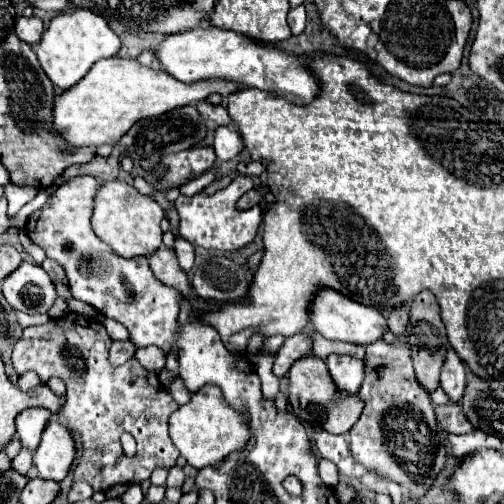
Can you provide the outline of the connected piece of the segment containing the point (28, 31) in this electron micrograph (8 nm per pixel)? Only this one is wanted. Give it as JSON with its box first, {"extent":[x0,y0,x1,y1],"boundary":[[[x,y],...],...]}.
{"extent":[14,16,44,44],"boundary":[[[32,16],[32,18],[18,18],[14,32],[20,40],[28,42],[28,44],[36,44],[44,32],[44,24],[40,18]]]}

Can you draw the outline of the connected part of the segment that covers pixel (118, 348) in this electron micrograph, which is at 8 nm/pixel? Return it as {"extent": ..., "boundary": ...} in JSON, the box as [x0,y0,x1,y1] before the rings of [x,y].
{"extent":[108,342,136,366],"boundary":[[[114,342],[112,348],[110,348],[110,356],[108,360],[114,364],[114,366],[120,366],[124,362],[128,362],[136,352],[136,346],[132,342]]]}

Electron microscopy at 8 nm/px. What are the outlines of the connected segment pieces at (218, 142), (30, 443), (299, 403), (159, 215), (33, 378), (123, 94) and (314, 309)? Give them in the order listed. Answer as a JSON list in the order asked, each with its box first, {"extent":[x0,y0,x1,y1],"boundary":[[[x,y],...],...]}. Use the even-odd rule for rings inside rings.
[{"extent":[214,126,242,162],"boundary":[[[218,126],[218,130],[214,132],[214,152],[222,162],[234,160],[242,152],[242,148],[242,138],[236,130],[232,130],[232,126]]]},{"extent":[16,408,50,452],"boundary":[[[30,408],[20,412],[20,416],[16,416],[16,434],[20,438],[22,448],[34,452],[38,442],[40,442],[40,434],[44,430],[44,426],[50,420],[50,412],[46,408]]]},{"extent":[288,356,362,434],"boundary":[[[306,356],[292,364],[292,368],[288,372],[288,402],[294,410],[294,414],[312,426],[324,428],[326,432],[344,434],[360,418],[362,404],[360,404],[360,400],[356,400],[356,396],[354,396],[354,400],[344,400],[344,404],[332,404],[334,394],[336,394],[336,388],[332,384],[332,378],[330,378],[330,372],[328,372],[324,360]]]},{"extent":[92,180,164,258],"boundary":[[[120,180],[104,182],[94,196],[92,230],[122,258],[150,256],[162,244],[162,230],[160,230],[162,218],[164,218],[162,208],[150,196],[140,194],[132,184]]]},{"extent":[18,372,42,390],"boundary":[[[24,372],[24,374],[20,374],[20,378],[18,378],[18,386],[20,386],[22,390],[32,390],[32,388],[36,388],[38,384],[42,384],[42,382],[40,382],[40,378],[38,378],[36,372]]]},{"extent":[52,56,238,146],"boundary":[[[114,56],[98,60],[78,84],[54,96],[52,134],[60,134],[70,146],[114,146],[140,118],[160,116],[172,108],[202,102],[214,92],[228,96],[236,90],[238,84],[226,80],[202,80],[186,84],[168,76],[164,70],[154,72],[140,66],[136,60]]]},{"extent":[308,288,386,346],"boundary":[[[318,288],[316,290],[316,294],[312,296],[312,302],[308,306],[308,318],[310,318],[310,324],[314,326],[314,330],[320,332],[324,338],[360,344],[360,346],[366,346],[366,344],[380,340],[382,332],[386,330],[386,320],[382,318],[382,314],[376,308],[356,304],[332,288]]]}]

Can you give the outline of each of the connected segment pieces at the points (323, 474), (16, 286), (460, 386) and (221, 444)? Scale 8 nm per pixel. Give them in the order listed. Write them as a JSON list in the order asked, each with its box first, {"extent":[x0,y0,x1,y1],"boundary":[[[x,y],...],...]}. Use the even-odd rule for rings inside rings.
[{"extent":[318,458,338,486],"boundary":[[[326,458],[318,460],[318,474],[320,474],[320,478],[326,486],[336,486],[338,484],[338,470],[330,460],[326,460]]]},{"extent":[2,262,56,314],"boundary":[[[22,262],[12,274],[4,278],[2,296],[12,308],[26,314],[36,314],[48,312],[48,308],[54,304],[56,292],[42,266],[34,262]]]},{"extent":[440,348,466,402],"boundary":[[[452,348],[446,352],[446,360],[442,366],[442,376],[440,376],[440,386],[450,396],[452,402],[458,402],[464,394],[466,364],[458,358],[458,354]]]},{"extent":[170,386,250,470],"boundary":[[[204,386],[192,394],[188,404],[172,412],[170,438],[174,446],[180,450],[180,454],[188,460],[188,464],[200,470],[204,466],[218,466],[220,460],[224,460],[224,456],[244,448],[244,444],[250,438],[250,432],[244,418],[232,408],[228,408],[224,396],[220,396],[220,388]]]}]

